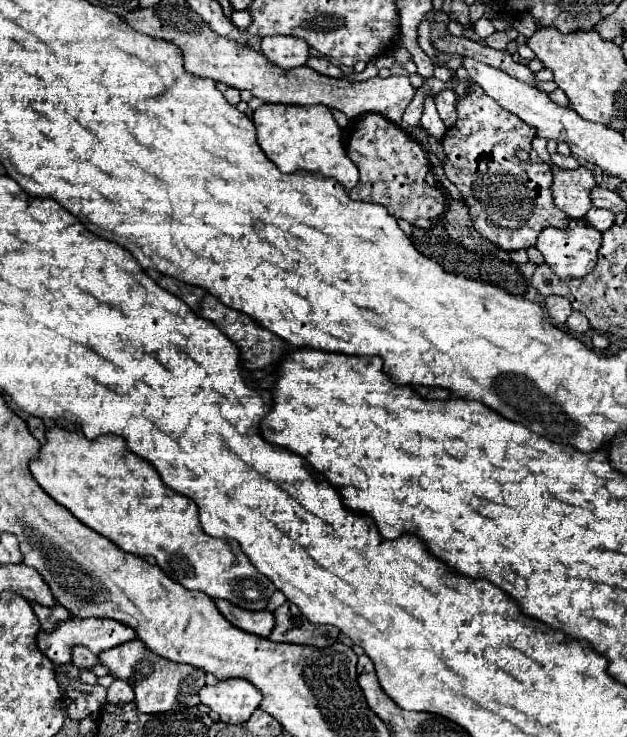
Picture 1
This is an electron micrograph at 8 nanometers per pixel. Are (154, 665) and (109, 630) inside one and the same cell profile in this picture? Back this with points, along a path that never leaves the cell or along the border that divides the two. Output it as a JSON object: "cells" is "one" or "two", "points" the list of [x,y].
{"cells":"two","points":[[97,655],[104,652],[104,650],[110,650],[114,646],[137,639]]}

